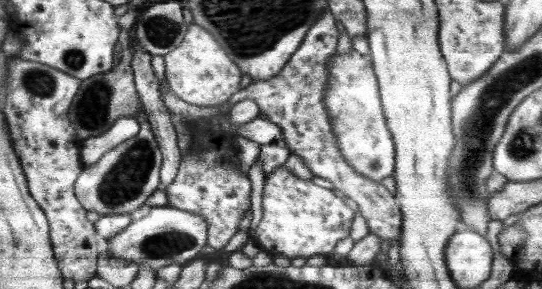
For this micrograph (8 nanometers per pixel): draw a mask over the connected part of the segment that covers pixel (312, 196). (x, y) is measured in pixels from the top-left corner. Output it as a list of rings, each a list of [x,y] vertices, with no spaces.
[[[284,165],[276,167],[265,178],[262,208],[263,216],[252,238],[262,251],[271,256],[287,256],[290,259],[308,259],[316,254],[332,252],[338,240],[348,236],[354,218],[354,210],[346,206],[334,190],[322,186],[318,188]]]

